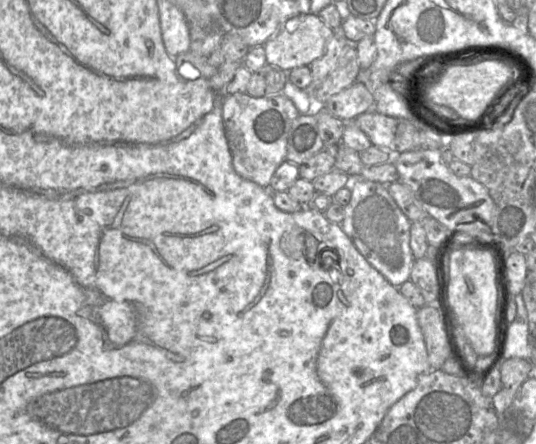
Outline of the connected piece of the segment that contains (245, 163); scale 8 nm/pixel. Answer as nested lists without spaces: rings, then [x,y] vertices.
[[[244,92],[225,95],[223,123],[235,171],[246,180],[270,188],[276,169],[286,160],[288,133],[299,115],[295,104],[284,94],[253,97]]]

